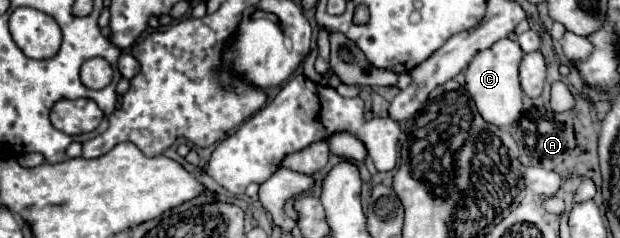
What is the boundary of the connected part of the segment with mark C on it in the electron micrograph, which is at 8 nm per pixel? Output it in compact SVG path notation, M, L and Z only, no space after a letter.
M501 38L491 48L477 52L465 72L465 88L473 96L479 114L489 124L495 124L499 128L515 124L517 118L521 116L521 110L523 110L523 104L521 104L523 90L519 84L521 58L523 58L521 46L511 38Z

